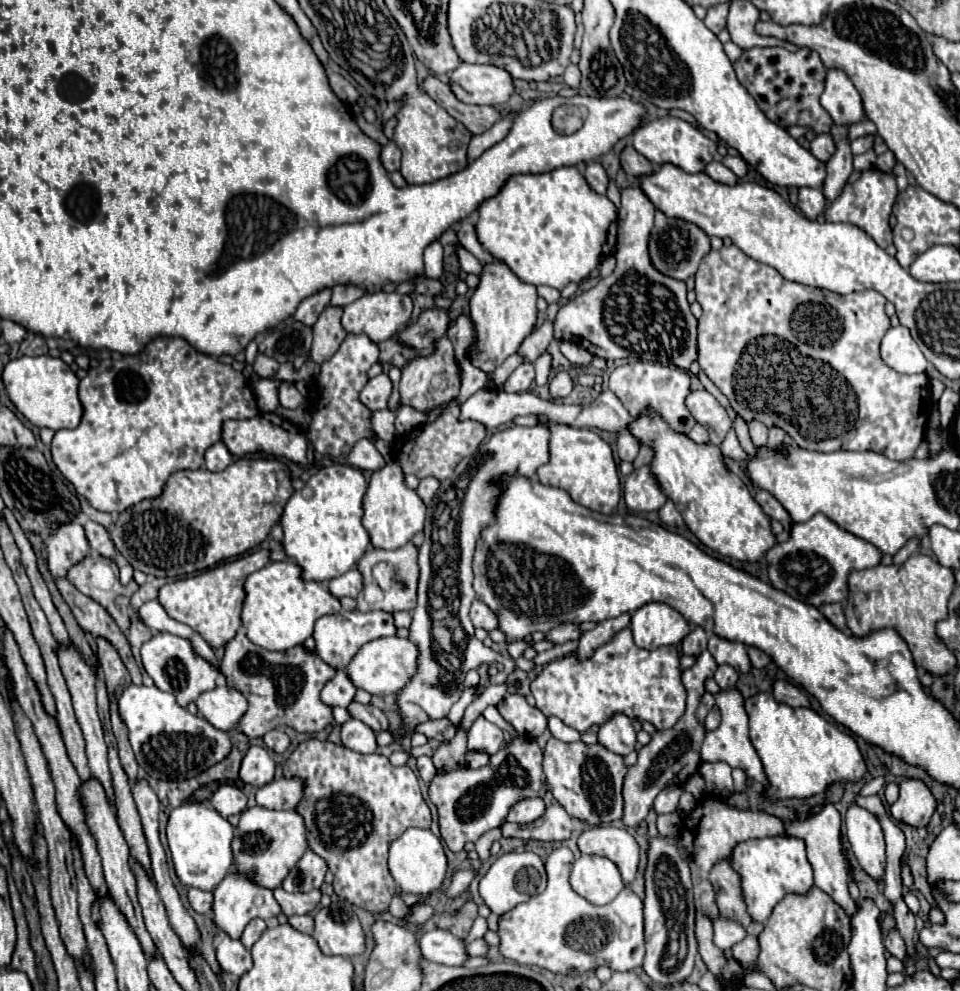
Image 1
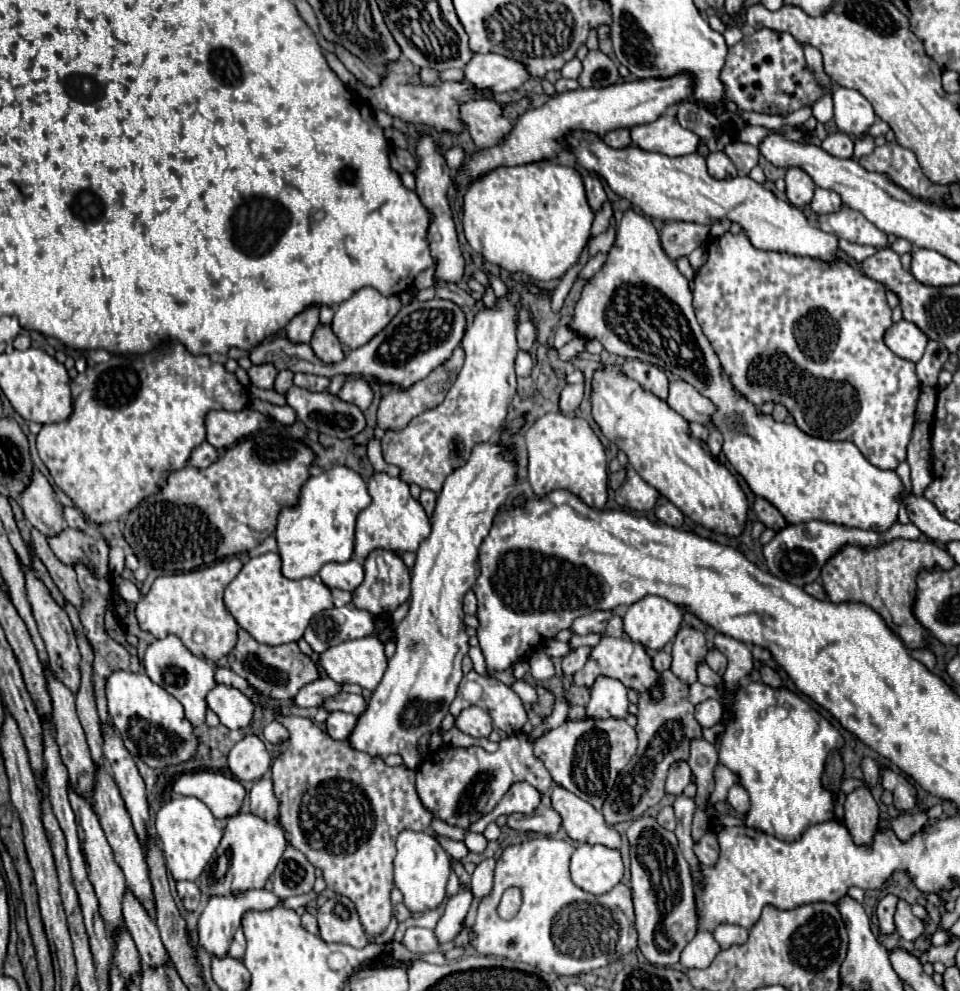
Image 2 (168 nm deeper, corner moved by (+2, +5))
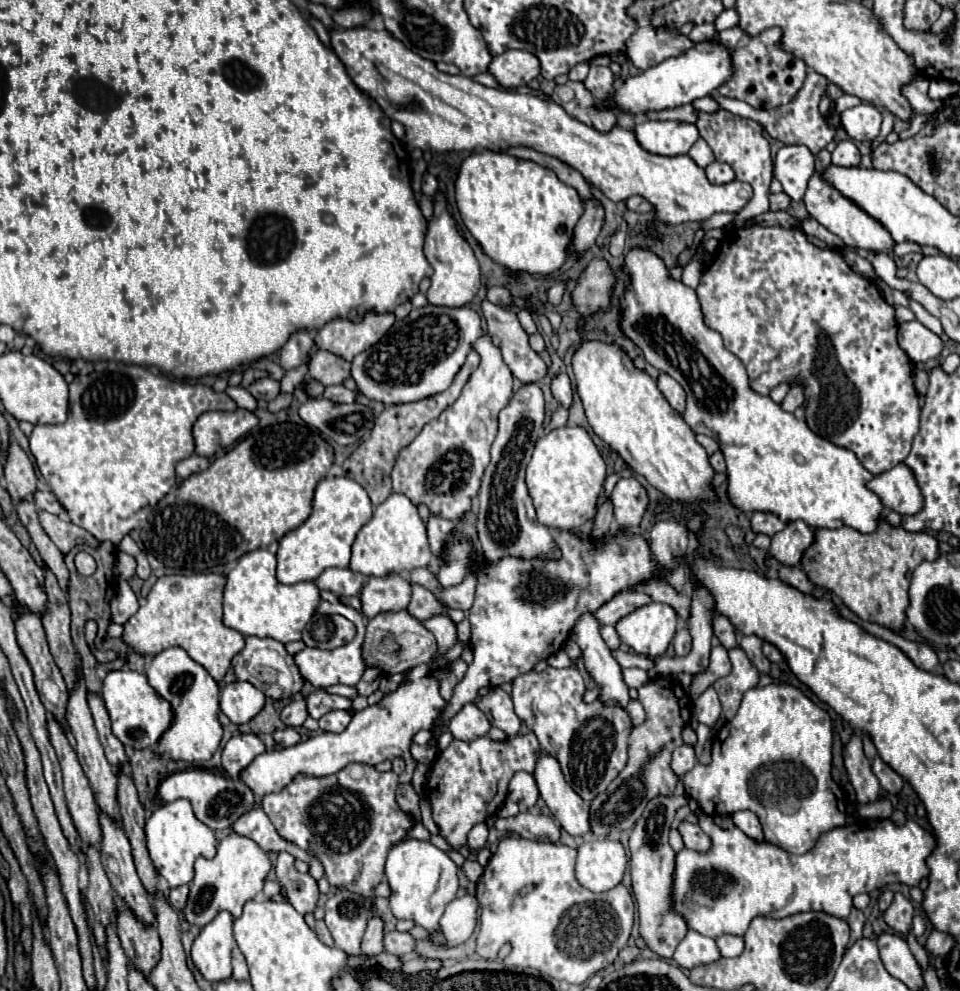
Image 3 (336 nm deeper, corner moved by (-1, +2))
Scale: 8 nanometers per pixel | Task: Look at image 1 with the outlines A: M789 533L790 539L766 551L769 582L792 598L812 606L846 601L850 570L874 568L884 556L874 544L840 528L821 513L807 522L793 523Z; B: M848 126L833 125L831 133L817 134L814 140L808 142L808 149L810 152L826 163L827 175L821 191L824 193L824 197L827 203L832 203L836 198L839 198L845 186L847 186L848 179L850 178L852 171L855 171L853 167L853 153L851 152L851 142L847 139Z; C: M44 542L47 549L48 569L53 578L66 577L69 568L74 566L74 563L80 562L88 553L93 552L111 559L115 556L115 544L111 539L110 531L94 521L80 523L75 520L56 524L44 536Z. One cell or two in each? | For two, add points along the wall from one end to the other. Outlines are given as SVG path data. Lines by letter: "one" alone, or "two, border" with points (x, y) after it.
A: one
B: two, border (831, 133), (831, 138), (836, 148), (826, 163)
C: two, border (83, 523), (82, 528), (89, 548), (92, 551)

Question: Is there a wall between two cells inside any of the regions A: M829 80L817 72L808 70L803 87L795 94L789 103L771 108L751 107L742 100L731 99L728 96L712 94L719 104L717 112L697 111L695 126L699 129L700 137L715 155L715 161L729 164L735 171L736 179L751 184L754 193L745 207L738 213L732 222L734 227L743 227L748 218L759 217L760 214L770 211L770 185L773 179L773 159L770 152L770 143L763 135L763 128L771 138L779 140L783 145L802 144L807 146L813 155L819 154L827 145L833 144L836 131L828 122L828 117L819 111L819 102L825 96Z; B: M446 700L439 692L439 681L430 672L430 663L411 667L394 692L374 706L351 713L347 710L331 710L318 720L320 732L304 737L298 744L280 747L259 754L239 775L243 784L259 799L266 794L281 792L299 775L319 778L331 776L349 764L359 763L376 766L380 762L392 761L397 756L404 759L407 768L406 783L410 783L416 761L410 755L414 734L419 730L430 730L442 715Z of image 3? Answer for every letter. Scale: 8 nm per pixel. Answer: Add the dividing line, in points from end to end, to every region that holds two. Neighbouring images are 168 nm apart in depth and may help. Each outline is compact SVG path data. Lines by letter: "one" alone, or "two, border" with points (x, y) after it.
A: two, border (720, 109), (726, 109), (742, 117), (754, 119), (762, 128)
B: two, border (352, 713), (347, 725), (341, 731), (320, 732)

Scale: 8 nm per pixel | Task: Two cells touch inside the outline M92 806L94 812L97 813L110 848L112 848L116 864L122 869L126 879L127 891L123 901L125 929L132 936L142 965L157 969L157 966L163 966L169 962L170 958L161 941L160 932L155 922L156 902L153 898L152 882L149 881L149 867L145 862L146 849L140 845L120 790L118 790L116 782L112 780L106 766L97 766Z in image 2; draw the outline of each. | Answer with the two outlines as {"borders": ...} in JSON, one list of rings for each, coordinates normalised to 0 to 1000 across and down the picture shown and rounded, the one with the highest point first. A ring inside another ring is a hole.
{"borders":[[[[101,773],[100,792],[97,795],[97,816],[101,820],[104,834],[117,856],[121,872],[127,877],[132,891],[132,898],[142,905],[143,909],[150,914],[150,918],[158,928],[163,927],[163,910],[159,906],[158,890],[155,889],[155,875],[151,870],[152,857],[147,855],[142,840],[138,834],[135,822],[131,817],[129,807],[121,789],[110,773]]],[[[135,898],[128,909],[130,937],[138,945],[149,975],[164,978],[177,970],[175,961],[167,947],[161,928],[158,928]]]]}

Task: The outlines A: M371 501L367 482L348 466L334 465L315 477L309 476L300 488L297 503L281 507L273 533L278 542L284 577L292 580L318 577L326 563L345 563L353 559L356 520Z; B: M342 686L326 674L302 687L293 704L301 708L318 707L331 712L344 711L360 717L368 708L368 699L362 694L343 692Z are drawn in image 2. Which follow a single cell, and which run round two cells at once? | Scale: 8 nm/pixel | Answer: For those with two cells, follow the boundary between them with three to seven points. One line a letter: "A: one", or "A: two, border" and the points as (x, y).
A: one
B: two, border (343, 692), (327, 697), (320, 704), (321, 707)

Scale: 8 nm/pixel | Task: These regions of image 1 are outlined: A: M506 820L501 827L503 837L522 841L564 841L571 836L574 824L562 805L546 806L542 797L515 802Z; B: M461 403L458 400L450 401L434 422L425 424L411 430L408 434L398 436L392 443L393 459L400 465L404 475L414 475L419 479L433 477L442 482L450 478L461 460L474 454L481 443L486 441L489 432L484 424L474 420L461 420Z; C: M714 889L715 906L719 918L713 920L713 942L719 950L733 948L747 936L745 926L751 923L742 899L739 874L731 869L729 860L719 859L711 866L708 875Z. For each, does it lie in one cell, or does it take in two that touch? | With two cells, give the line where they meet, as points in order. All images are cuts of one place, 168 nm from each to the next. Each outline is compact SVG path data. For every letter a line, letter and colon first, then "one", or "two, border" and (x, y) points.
A: two, border (546, 806), (538, 817), (528, 823), (507, 821)
B: one
C: two, border (719, 918), (730, 918), (744, 924)

